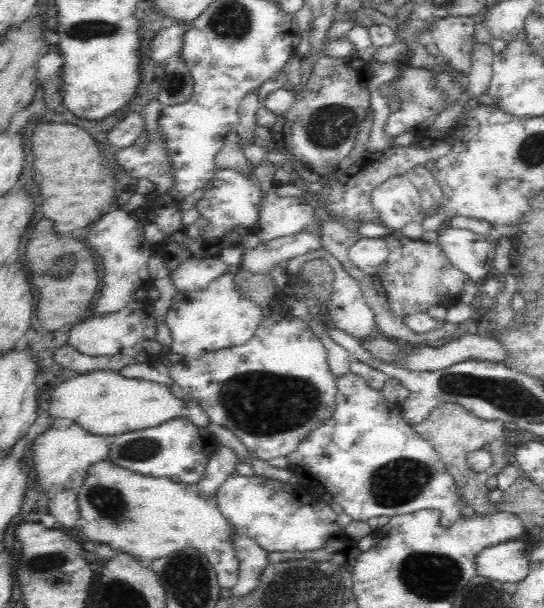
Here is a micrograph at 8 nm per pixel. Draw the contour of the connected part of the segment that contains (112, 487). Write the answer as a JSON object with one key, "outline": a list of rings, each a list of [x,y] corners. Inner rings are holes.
{"outline":[[[104,459],[86,470],[82,485],[74,492],[83,521],[81,531],[90,541],[129,553],[146,568],[155,559],[191,547],[204,554],[214,567],[221,589],[230,590],[237,583],[238,560],[231,542],[235,529],[219,512],[215,501],[201,498],[195,484],[154,479]]]}

